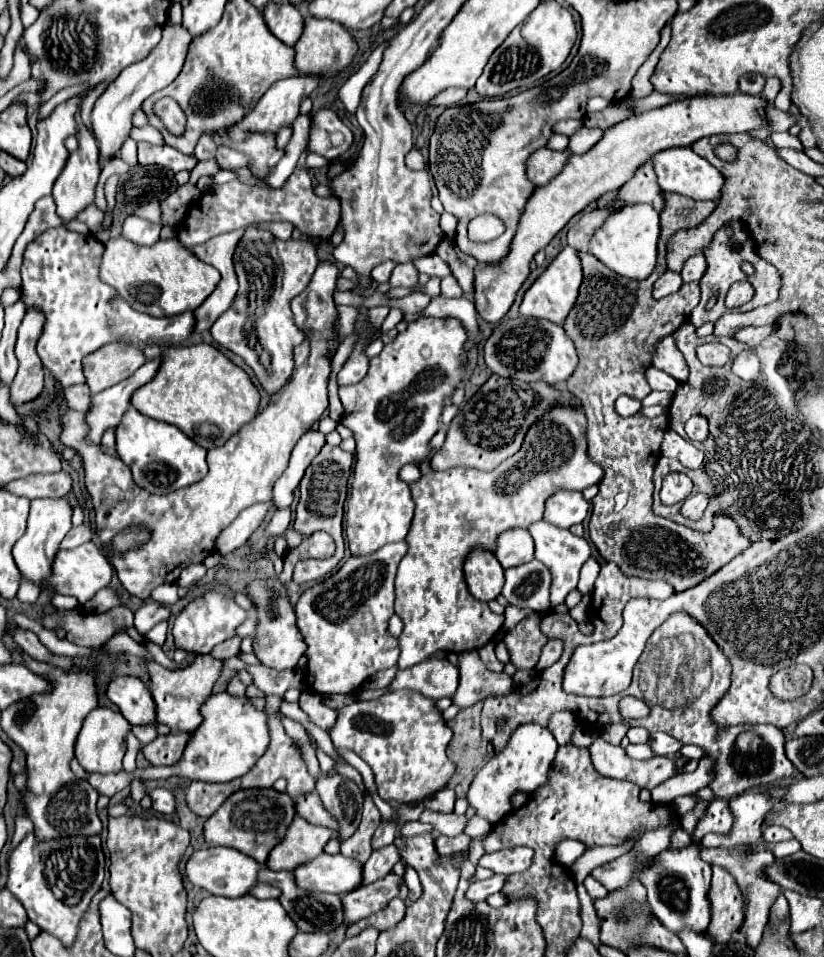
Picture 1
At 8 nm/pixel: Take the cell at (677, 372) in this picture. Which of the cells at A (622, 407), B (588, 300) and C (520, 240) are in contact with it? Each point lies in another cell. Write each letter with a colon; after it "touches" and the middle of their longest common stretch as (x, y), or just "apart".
A: apart
B: touches (657, 345)
C: apart

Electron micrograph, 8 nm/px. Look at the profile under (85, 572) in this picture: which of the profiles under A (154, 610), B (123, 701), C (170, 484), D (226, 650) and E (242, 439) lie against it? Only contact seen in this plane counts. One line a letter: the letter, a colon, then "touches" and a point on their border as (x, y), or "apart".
A: apart
B: apart
C: apart
D: apart
E: touches (110, 560)

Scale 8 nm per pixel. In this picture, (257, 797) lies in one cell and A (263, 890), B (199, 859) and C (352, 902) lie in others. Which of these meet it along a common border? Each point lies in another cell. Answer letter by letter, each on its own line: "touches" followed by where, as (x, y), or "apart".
A: apart
B: touches (238, 851)
C: apart

